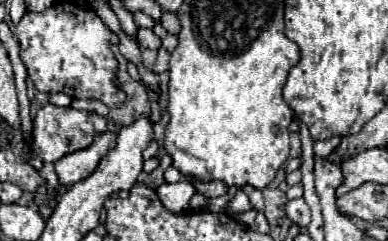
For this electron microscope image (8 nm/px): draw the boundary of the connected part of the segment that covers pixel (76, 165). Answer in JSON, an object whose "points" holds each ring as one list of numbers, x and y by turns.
{"points":[[103,132,103,134,95,136,95,140,89,148,67,154,61,160,57,160,55,172,59,176,59,182,75,184,75,182,87,178,99,164,99,158,103,158,103,154,107,154,107,150,111,150,111,146,115,146,115,138,117,138,117,134]]}

